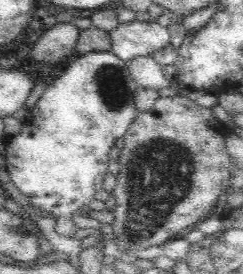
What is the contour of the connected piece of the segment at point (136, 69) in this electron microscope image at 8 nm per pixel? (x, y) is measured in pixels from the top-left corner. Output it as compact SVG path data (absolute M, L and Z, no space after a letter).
M137 55L127 60L126 64L131 70L133 79L141 87L152 87L159 90L176 82L174 79L167 80L163 76L163 66L159 65L151 55Z

